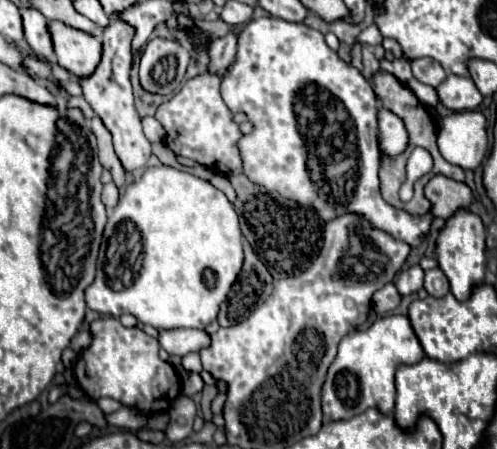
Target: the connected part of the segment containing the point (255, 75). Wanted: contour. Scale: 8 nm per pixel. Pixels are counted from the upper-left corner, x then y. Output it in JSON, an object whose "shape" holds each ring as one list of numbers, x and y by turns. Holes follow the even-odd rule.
{"shape":[[261,17,249,21,239,33,237,55,221,79,221,97,233,113,245,113,253,125,253,133,239,139,243,173,249,177,249,181,313,209,325,223,341,217,343,213,359,213,359,217,367,217,375,229,391,233,391,237,397,241,407,245,421,243,421,237,425,237,433,217,427,213,423,219,417,219,403,209,387,205,381,197,375,91,357,67,347,65,335,51,327,47,323,33,307,27,305,23,291,23,277,17],[301,115,305,115,303,131,321,131,317,133,323,137,323,141,317,139,317,147,323,149,321,153,311,149,311,143,301,133]]}

